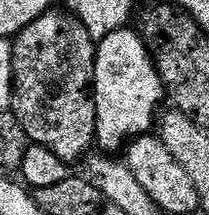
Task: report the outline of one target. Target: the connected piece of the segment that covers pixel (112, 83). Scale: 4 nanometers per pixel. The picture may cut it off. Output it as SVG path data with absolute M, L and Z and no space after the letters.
M124 28L109 32L109 36L98 39L93 93L97 112L95 140L98 149L103 149L100 151L122 151L128 140L152 133L157 122L155 109L165 102L165 91L154 57L134 29Z

